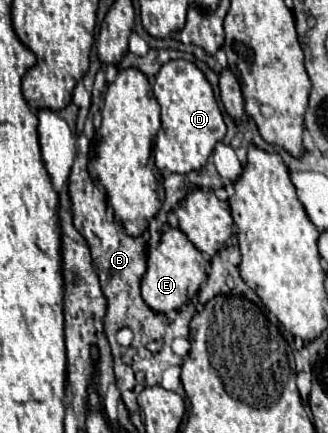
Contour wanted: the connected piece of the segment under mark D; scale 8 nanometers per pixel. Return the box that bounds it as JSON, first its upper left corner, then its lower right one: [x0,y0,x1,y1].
[153,59,227,175]

